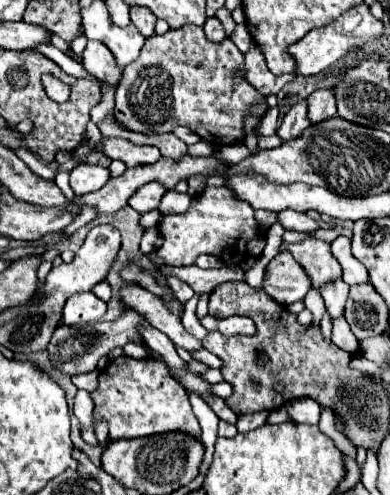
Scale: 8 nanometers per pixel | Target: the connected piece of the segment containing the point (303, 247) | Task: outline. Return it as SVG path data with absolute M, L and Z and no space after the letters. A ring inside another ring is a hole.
M309 236L295 244L283 242L279 246L279 252L281 250L291 252L293 258L307 270L307 274L313 280L313 288L319 288L323 282L329 282L331 278L341 276L341 266L337 258L331 254L329 244L323 240Z

